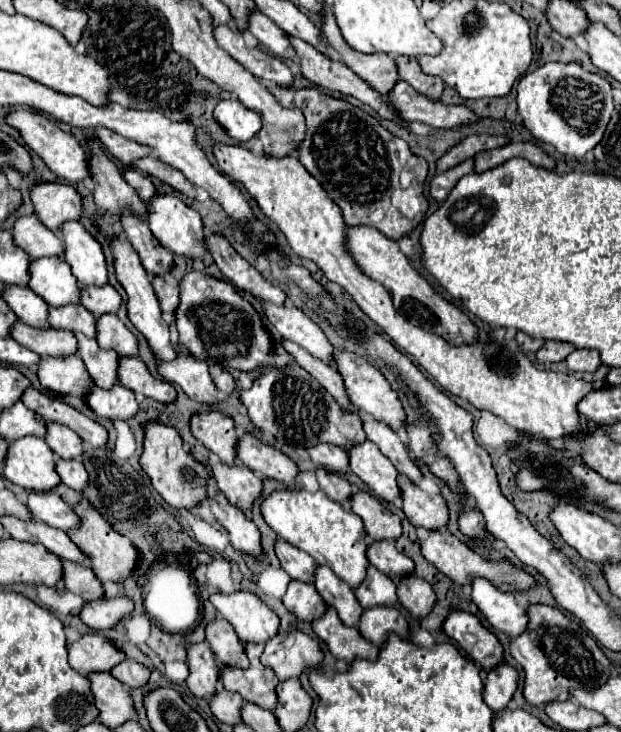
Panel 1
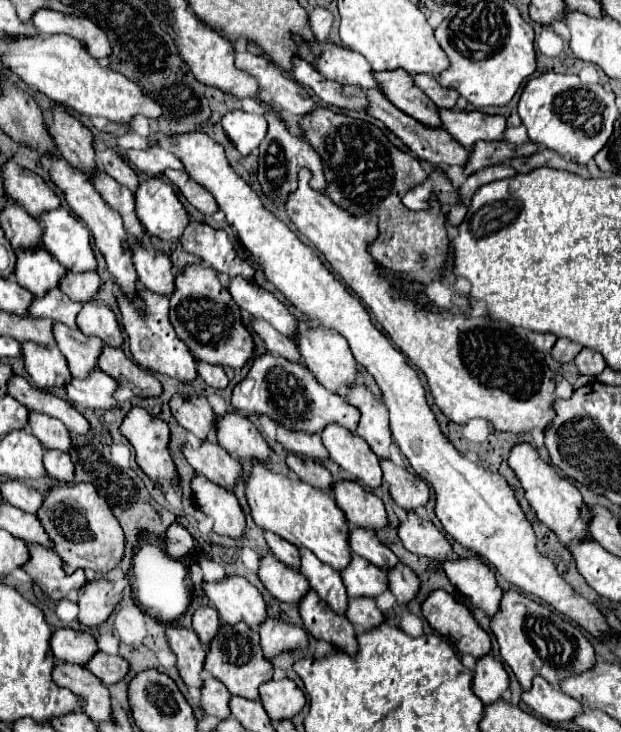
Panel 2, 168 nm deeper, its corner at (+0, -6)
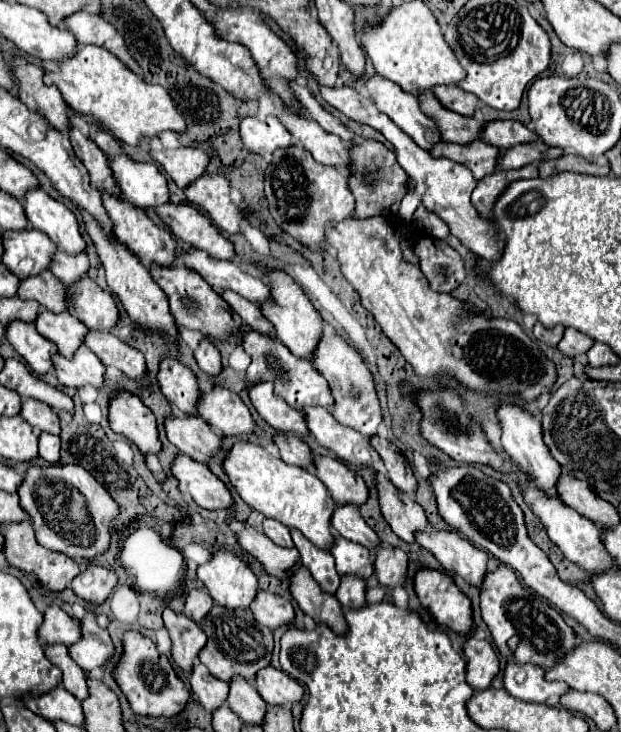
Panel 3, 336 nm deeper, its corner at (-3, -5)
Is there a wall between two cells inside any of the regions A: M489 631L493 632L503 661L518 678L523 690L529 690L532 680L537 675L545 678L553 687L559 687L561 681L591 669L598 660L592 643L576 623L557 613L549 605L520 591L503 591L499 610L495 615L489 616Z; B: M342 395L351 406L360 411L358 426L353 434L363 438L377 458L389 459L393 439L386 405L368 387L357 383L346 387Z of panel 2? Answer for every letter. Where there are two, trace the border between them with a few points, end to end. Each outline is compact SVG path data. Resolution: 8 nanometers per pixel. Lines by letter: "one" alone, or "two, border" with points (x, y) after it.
A: one
B: one

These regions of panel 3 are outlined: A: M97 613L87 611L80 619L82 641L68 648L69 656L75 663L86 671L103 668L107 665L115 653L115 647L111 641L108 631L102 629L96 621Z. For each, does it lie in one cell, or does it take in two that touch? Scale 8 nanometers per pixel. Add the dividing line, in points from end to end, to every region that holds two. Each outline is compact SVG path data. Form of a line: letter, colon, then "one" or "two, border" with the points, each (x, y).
A: one

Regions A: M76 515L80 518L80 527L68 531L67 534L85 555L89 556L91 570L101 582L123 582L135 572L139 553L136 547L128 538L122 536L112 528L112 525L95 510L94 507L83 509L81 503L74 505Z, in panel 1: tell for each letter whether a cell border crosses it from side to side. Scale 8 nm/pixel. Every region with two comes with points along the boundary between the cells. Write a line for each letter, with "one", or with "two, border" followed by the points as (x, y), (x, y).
A: one

